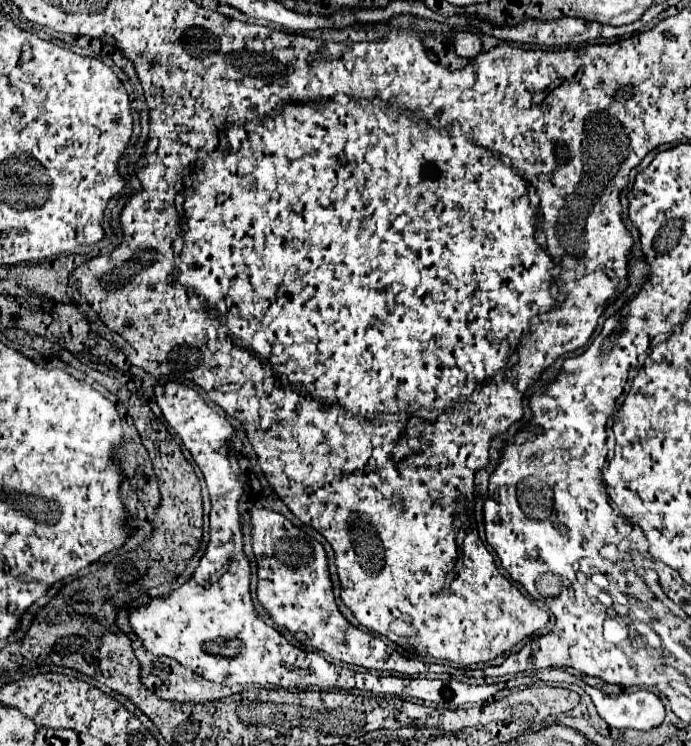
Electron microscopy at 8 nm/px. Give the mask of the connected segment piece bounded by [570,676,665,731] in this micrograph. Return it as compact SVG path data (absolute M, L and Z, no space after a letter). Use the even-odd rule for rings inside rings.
M571 677L570 682L579 685L595 703L597 713L615 729L653 729L663 723L665 707L661 699L653 691L635 691L635 693L621 693L617 697L603 695L599 689L577 681Z

